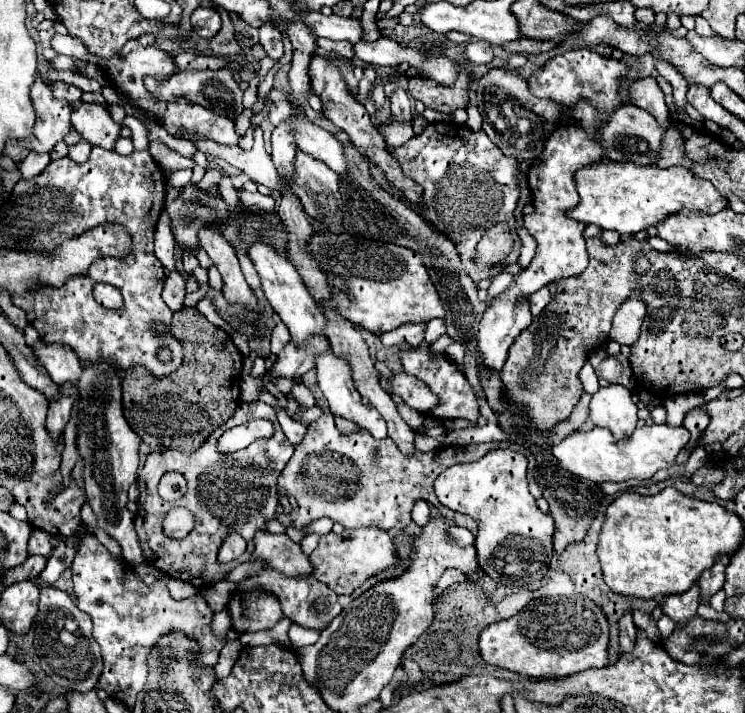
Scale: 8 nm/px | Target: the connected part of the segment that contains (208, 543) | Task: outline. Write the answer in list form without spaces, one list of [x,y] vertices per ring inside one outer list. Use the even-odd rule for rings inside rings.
[[[253,401],[253,403],[241,403],[235,415],[225,423],[225,429],[235,427],[251,419],[269,419],[275,425],[275,437],[271,439],[259,439],[251,443],[247,449],[231,453],[229,465],[209,465],[209,443],[205,443],[197,453],[183,455],[173,449],[155,449],[147,455],[147,461],[137,477],[139,485],[139,501],[137,501],[137,515],[135,515],[135,531],[145,555],[145,561],[159,569],[163,575],[169,575],[173,579],[189,581],[195,587],[211,587],[219,581],[223,581],[237,565],[251,559],[253,553],[253,535],[265,529],[265,523],[277,517],[277,477],[287,465],[287,461],[293,455],[293,445],[287,441],[287,437],[281,431],[281,425],[277,421],[275,409],[267,403]],[[167,471],[179,471],[187,479],[187,493],[183,499],[179,499],[179,505],[187,507],[195,517],[195,529],[185,539],[169,539],[165,537],[161,529],[161,521],[165,513],[175,503],[165,503],[157,493],[157,483]],[[229,533],[239,533],[247,541],[247,551],[227,565],[217,563],[217,553],[221,543]]]

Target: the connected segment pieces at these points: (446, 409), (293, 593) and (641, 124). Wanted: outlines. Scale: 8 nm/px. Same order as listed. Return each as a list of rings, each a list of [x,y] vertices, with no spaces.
[[[423,343],[417,349],[401,351],[401,361],[403,361],[405,373],[415,375],[417,379],[423,379],[427,385],[431,385],[431,391],[441,399],[441,405],[437,405],[431,411],[431,417],[437,417],[441,421],[445,421],[445,419],[467,419],[471,423],[479,421],[479,405],[475,399],[475,393],[473,393],[469,381],[465,379],[465,375],[459,373],[459,369],[453,363],[449,363],[447,357],[443,357],[443,355],[431,357],[427,353],[427,343]]]
[[[263,569],[259,575],[251,577],[251,579],[245,579],[239,583],[239,589],[241,591],[249,591],[249,589],[261,589],[261,591],[267,591],[267,593],[273,593],[279,603],[281,603],[281,611],[287,619],[291,619],[293,623],[301,625],[301,627],[307,627],[307,629],[315,629],[315,631],[323,631],[331,619],[335,619],[339,613],[341,613],[341,605],[337,603],[337,595],[335,591],[331,591],[327,585],[319,583],[317,579],[313,577],[303,577],[303,579],[297,579],[297,577],[287,577],[275,569]]]
[[[621,105],[611,117],[611,121],[601,129],[603,147],[611,161],[631,161],[637,165],[653,165],[659,159],[659,147],[663,145],[663,125],[651,117],[641,107]]]

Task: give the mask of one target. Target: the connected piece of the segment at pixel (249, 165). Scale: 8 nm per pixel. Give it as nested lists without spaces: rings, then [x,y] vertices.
[[[258,126],[254,132],[258,132],[258,137],[254,138],[253,149],[243,151],[241,147],[225,147],[225,145],[217,145],[213,141],[197,141],[197,149],[201,149],[203,153],[211,153],[215,157],[225,159],[227,163],[231,163],[233,167],[237,167],[239,171],[243,171],[251,181],[265,185],[271,191],[279,191],[283,193],[283,179],[279,177],[271,155],[265,151],[263,130]]]

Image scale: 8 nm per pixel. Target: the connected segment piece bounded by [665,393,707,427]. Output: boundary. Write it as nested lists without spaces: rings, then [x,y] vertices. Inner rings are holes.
[[[685,393],[685,395],[675,395],[665,399],[665,409],[667,409],[667,425],[669,427],[679,427],[683,423],[683,417],[689,409],[705,405],[705,397],[701,393]]]

